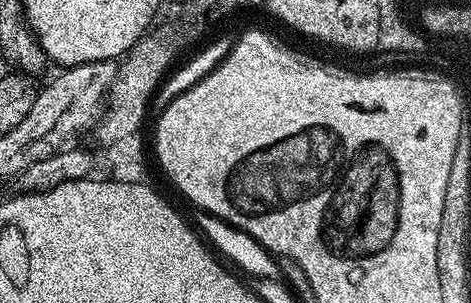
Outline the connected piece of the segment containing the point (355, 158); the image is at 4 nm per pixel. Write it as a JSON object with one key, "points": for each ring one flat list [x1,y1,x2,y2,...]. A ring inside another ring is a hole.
{"points":[[361,142,345,146,345,158,339,162,327,202,319,220,319,242,327,254,341,260,365,260,387,250,401,224,401,176,399,168,381,142]]}

